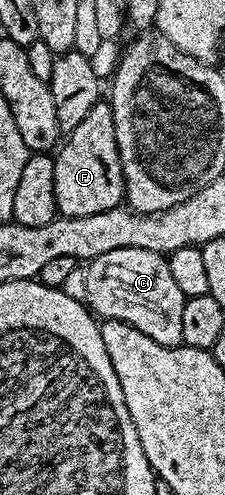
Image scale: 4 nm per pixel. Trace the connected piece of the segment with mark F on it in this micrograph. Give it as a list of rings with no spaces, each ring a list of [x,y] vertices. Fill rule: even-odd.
[[[110,102],[95,103],[93,109],[89,109],[89,113],[81,120],[81,125],[66,132],[53,158],[53,191],[62,218],[93,217],[93,213],[105,213],[124,202],[127,190]]]

